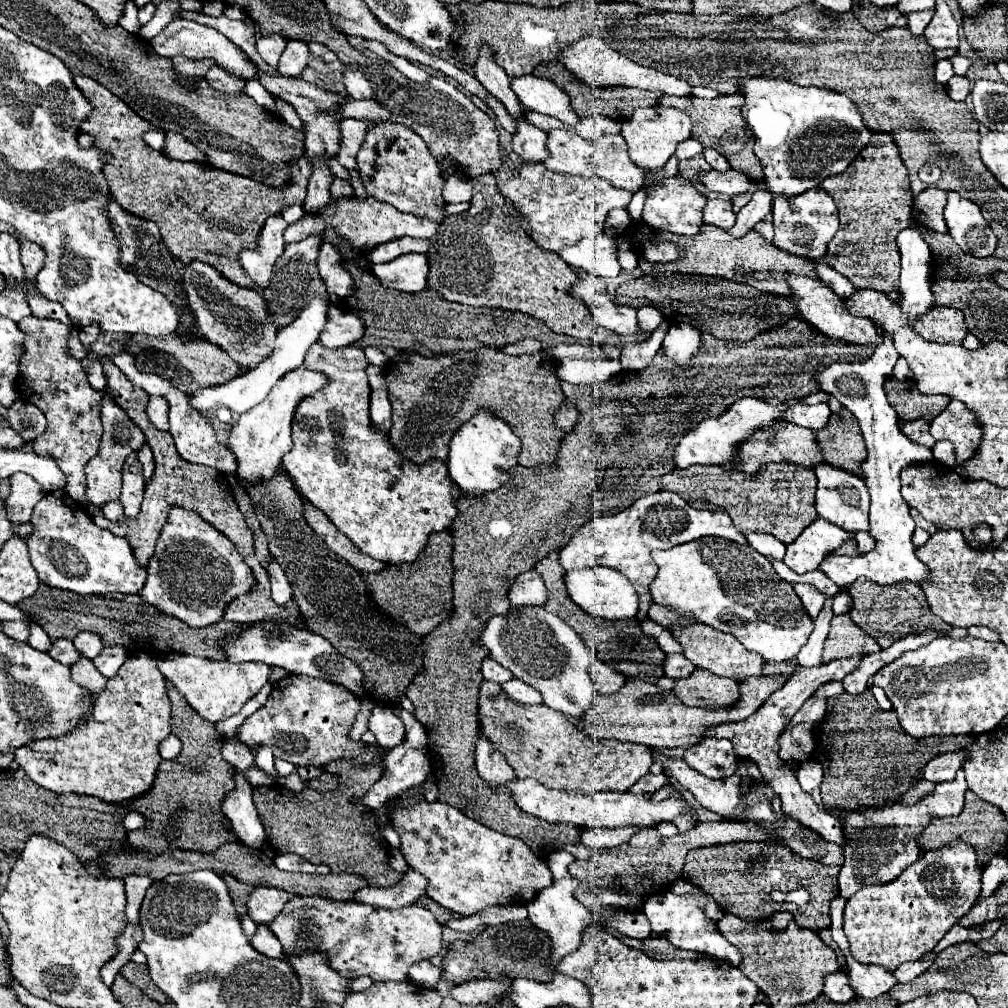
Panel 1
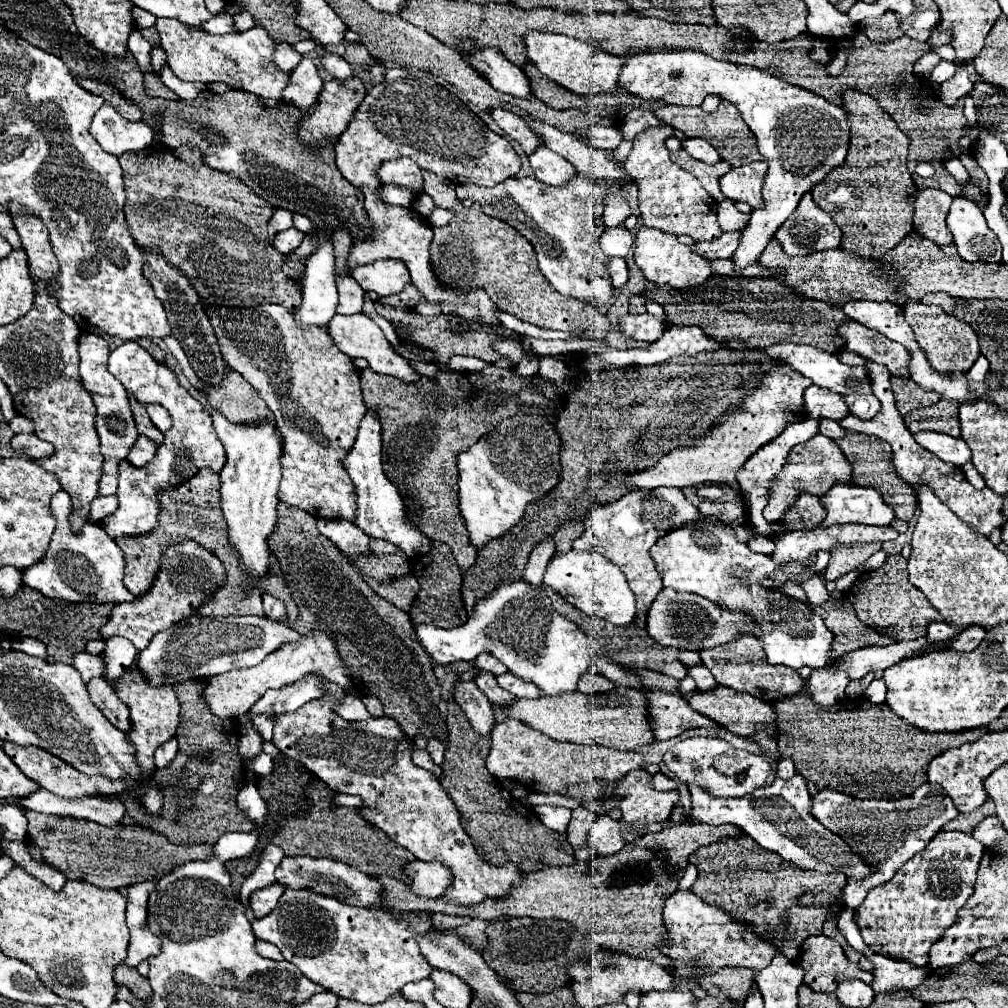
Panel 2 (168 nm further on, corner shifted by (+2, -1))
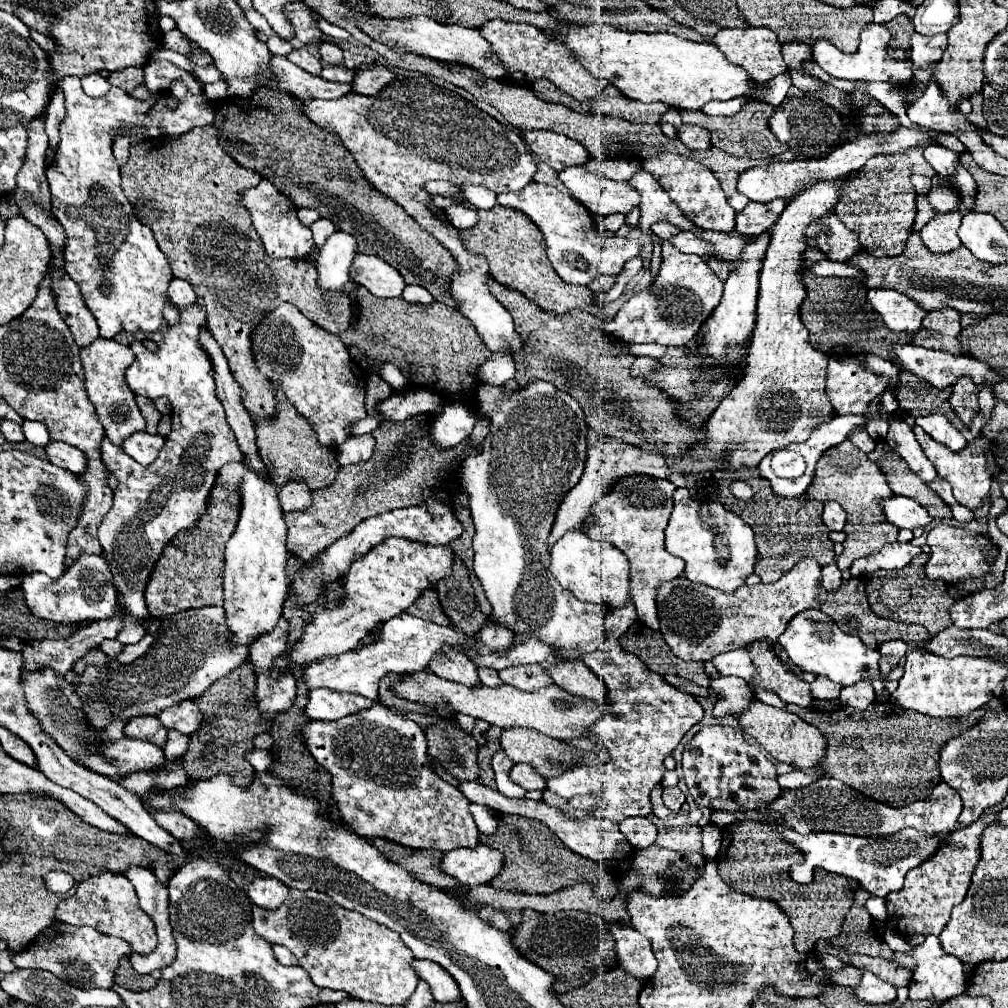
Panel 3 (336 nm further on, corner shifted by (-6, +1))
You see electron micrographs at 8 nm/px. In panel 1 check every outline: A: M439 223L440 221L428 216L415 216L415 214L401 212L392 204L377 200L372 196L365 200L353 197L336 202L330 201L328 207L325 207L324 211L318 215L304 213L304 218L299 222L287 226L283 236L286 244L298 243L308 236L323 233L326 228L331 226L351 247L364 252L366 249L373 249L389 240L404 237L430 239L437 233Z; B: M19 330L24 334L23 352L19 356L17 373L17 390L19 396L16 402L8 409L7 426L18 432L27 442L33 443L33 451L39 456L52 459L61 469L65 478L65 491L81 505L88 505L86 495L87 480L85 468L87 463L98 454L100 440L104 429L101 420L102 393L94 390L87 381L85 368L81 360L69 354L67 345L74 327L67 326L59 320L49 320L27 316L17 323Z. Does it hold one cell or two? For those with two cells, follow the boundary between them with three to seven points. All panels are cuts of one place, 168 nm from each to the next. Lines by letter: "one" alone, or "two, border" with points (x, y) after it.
A: one
B: two, border (20, 398), (22, 401), (34, 405), (45, 418), (44, 430), (32, 442)

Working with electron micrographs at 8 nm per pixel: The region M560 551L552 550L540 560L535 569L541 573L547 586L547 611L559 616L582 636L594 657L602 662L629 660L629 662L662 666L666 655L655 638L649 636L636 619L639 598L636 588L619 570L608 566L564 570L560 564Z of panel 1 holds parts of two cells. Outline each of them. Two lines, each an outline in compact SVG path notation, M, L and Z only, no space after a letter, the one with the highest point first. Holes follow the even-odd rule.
M558 548L556 551L552 550L535 565L535 569L541 573L545 586L547 586L547 611L559 616L563 622L580 634L587 647L592 650L594 657L599 658L602 662L629 660L629 662L662 666L666 659L665 652L659 648L655 638L645 633L637 619L614 621L597 619L597 617L582 611L582 608L569 599L564 579L566 570L560 564L560 551L562 548Z
M608 566L569 569L565 572L564 579L569 599L590 616L610 621L636 619L639 608L636 588L619 570Z

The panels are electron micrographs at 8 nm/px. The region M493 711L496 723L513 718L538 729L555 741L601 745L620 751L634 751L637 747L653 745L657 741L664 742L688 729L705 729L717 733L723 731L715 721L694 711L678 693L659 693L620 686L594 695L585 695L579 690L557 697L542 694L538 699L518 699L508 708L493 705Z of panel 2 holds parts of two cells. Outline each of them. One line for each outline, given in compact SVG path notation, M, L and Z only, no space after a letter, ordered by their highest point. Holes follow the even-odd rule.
M618 686L594 695L585 695L579 690L557 697L542 694L538 699L518 699L508 708L493 705L493 711L496 723L513 718L538 729L555 741L587 746L601 745L620 751L634 751L637 747L653 745L658 741L650 729L647 692L631 687Z
M648 691L650 729L659 742L677 737L688 729L721 733L723 729L709 717L694 711L682 695Z

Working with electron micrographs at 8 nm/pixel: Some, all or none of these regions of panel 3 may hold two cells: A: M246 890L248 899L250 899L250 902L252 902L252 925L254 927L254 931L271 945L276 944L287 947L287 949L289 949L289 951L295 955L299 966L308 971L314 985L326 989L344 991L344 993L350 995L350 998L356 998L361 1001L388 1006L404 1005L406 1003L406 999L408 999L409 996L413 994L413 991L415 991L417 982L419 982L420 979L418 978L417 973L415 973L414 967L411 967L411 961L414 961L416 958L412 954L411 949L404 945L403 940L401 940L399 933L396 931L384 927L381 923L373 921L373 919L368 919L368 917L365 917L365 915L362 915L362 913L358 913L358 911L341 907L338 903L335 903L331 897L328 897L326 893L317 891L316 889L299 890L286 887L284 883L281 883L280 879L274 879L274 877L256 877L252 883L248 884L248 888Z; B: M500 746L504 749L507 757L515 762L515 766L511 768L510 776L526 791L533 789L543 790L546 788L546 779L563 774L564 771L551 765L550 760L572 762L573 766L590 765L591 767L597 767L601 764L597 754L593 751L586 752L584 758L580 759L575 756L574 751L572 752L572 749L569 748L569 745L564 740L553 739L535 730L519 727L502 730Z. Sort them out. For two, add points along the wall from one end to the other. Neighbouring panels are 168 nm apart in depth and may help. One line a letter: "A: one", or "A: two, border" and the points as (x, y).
A: two, border (290, 888), (284, 901), (277, 908), (269, 909), (254, 903), (252, 904)
B: two, border (515, 764), (517, 762), (530, 764), (545, 780)

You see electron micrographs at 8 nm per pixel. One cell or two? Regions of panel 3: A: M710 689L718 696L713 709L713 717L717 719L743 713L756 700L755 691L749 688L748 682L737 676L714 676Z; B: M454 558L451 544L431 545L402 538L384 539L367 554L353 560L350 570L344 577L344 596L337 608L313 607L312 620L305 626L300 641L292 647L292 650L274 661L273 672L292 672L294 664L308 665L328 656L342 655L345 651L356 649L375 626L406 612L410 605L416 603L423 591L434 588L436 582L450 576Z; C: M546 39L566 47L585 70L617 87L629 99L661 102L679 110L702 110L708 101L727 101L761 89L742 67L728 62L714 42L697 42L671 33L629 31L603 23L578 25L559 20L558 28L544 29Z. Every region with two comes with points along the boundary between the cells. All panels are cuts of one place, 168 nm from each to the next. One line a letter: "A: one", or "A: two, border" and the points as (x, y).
A: one
B: one
C: one

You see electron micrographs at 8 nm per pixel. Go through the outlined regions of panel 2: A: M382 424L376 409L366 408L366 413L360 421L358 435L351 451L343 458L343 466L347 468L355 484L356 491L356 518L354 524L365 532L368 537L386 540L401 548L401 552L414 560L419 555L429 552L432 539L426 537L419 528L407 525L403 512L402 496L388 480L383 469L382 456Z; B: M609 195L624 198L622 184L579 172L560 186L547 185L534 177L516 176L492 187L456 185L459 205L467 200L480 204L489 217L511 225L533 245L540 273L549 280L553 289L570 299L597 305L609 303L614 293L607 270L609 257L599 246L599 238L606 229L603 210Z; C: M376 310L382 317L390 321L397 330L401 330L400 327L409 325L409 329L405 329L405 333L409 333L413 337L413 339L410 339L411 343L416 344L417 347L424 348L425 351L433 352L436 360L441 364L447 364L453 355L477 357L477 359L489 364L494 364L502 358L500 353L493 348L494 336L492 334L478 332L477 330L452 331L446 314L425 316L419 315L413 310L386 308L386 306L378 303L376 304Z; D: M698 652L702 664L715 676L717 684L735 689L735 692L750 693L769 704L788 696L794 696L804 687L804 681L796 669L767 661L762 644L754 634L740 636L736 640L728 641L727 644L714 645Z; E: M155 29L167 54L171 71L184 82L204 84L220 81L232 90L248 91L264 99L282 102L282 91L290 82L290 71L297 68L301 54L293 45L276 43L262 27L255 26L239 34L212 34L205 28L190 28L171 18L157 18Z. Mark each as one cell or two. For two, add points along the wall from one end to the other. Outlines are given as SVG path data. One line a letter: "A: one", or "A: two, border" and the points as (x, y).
A: one
B: one
C: one
D: one
E: two, border (276, 43), (271, 56), (274, 64), (289, 74)

